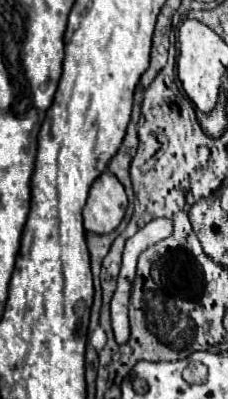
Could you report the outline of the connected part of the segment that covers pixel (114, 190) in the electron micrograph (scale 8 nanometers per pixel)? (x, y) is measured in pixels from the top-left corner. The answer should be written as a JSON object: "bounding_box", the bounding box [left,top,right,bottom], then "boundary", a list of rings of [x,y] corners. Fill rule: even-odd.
{"bounding_box":[84,169,126,233],"boundary":[[[108,169],[92,183],[88,201],[84,207],[84,229],[90,233],[110,233],[118,227],[126,213],[126,191]]]}

